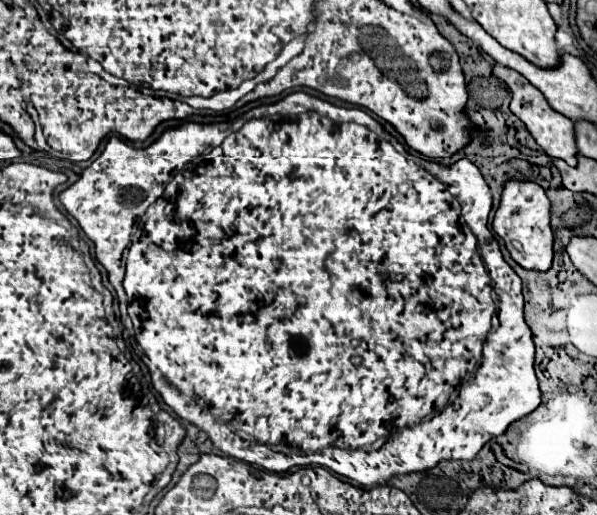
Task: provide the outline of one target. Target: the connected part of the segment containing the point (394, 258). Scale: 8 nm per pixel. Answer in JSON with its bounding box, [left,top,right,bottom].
[59,91,541,487]

